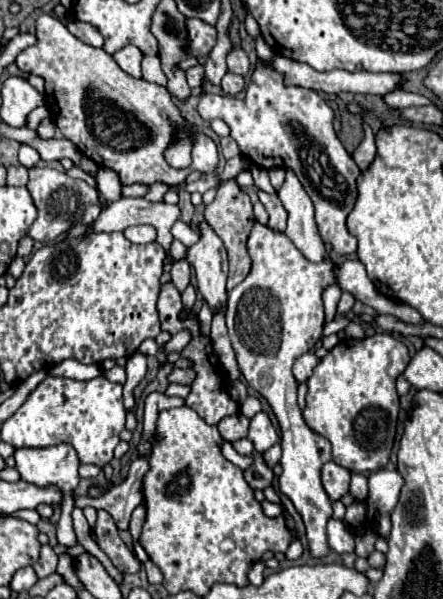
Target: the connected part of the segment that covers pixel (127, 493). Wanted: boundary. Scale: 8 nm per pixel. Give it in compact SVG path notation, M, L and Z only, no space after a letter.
M149 457L145 459L135 459L127 479L109 489L101 499L89 499L89 497L75 497L75 507L95 507L95 509L105 509L113 515L113 519L129 519L131 511L143 501L143 475L149 469Z

